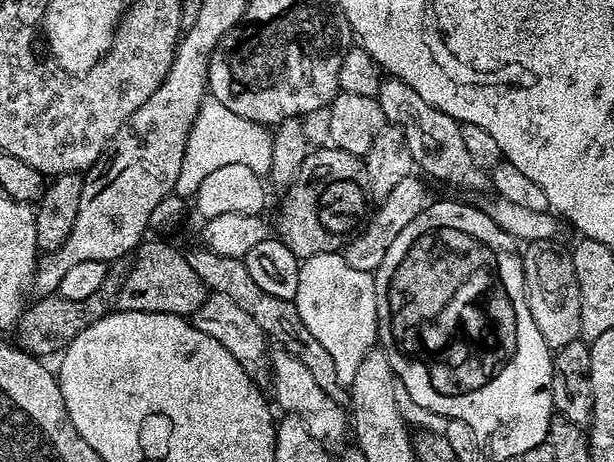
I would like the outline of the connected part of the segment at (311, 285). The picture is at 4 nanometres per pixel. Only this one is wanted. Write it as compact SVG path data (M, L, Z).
M321 252L301 262L299 286L293 299L301 321L336 363L339 384L348 387L378 334L374 276L349 267L343 254Z

